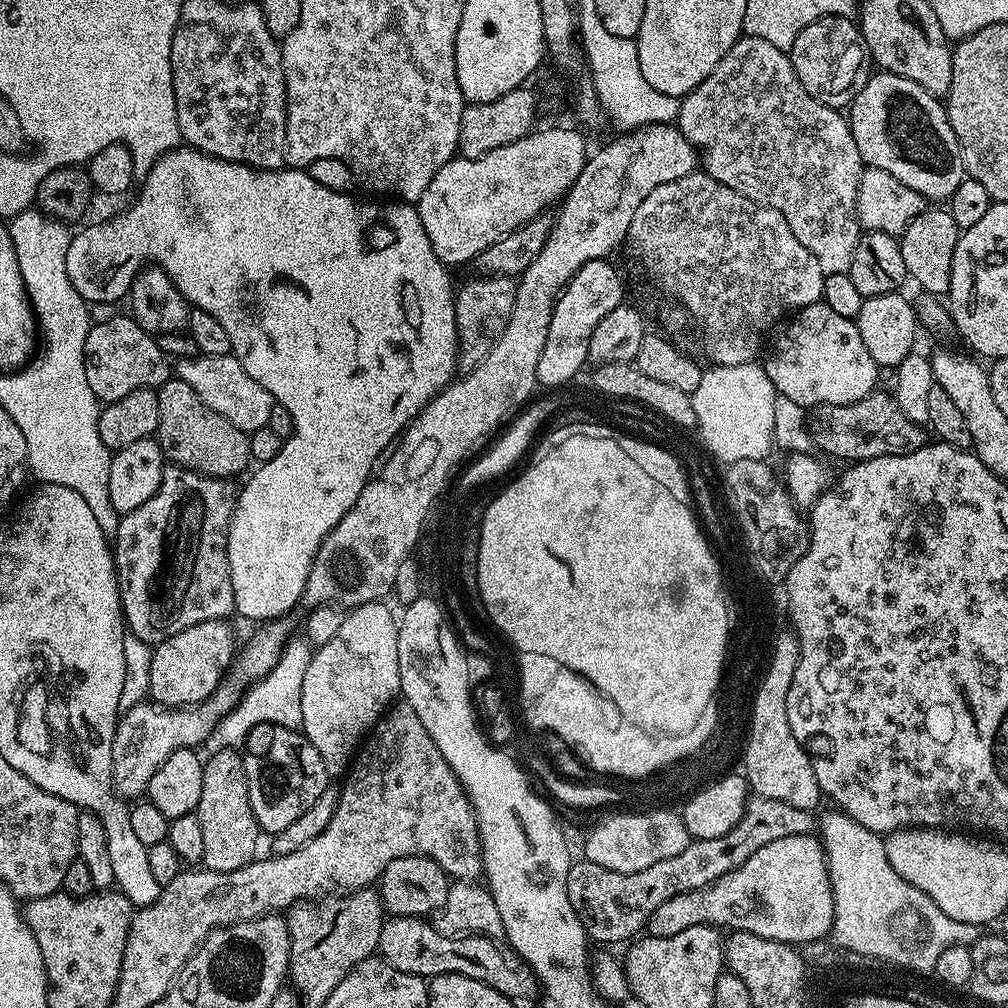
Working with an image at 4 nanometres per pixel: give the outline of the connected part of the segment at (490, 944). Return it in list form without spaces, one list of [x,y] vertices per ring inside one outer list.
[[[388,916],[382,926],[378,955],[385,960],[394,970],[402,970],[406,974],[431,978],[442,974],[462,974],[466,978],[474,978],[494,990],[498,994],[507,996],[513,1002],[528,1000],[532,995],[537,995],[538,981],[530,966],[521,960],[515,952],[499,948],[497,941],[491,936],[447,936],[436,929],[435,923],[419,916]]]

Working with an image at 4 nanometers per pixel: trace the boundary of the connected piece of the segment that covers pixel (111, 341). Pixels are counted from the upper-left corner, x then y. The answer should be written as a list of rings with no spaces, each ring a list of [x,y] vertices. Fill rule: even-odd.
[[[128,314],[112,316],[109,320],[97,319],[93,323],[86,334],[84,365],[86,382],[90,382],[90,390],[94,390],[100,402],[126,398],[126,394],[143,388],[159,390],[174,372],[169,357],[160,348],[159,339],[142,330],[142,326],[138,326],[138,322]]]

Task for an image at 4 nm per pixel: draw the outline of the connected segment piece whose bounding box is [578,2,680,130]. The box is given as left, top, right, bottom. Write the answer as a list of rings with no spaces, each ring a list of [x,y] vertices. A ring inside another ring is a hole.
[[[588,2],[578,8],[578,39],[586,53],[586,68],[590,73],[593,87],[596,89],[596,97],[600,99],[603,108],[603,115],[620,127],[620,130],[631,130],[642,128],[645,124],[671,124],[680,115],[680,100],[662,94],[659,90],[654,90],[649,82],[646,82],[645,75],[642,74],[638,58],[638,46],[635,40],[630,38],[618,38],[618,34],[610,34],[606,31],[606,26],[602,26],[602,18],[598,18],[598,10],[595,3]]]

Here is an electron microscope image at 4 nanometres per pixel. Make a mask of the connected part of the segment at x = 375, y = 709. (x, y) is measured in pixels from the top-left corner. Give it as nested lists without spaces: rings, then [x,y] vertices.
[[[377,602],[351,609],[338,634],[313,651],[306,678],[302,678],[302,731],[314,750],[322,754],[322,762],[332,778],[343,777],[349,771],[350,761],[362,741],[401,695],[398,620],[386,605]]]

